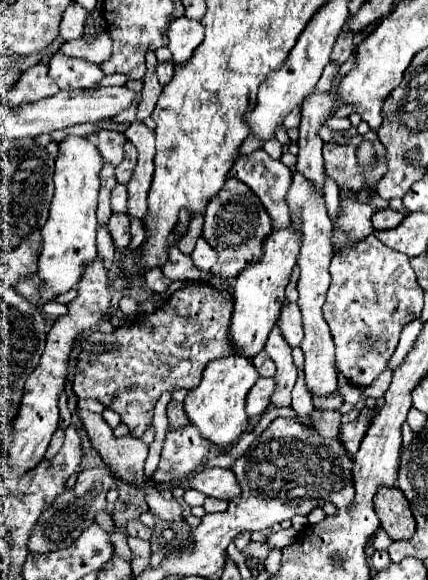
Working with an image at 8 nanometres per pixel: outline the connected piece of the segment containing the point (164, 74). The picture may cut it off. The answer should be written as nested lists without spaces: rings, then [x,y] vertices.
[[[160,62],[156,66],[156,76],[158,76],[160,84],[168,84],[170,78],[172,78],[172,74],[174,74],[174,64],[172,62]]]

